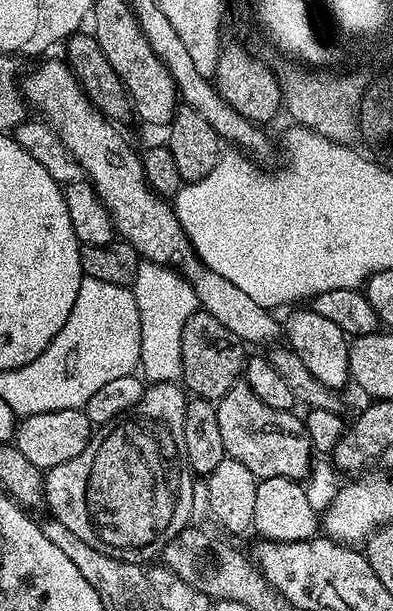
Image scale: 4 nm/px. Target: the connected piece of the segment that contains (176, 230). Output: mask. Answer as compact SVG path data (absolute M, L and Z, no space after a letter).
M59 58L41 65L27 81L24 92L29 104L34 103L43 118L58 132L60 140L72 154L81 172L86 176L92 188L100 195L106 205L108 215L116 226L116 234L123 242L130 244L140 254L141 260L162 263L173 269L179 269L184 278L196 291L196 302L203 310L218 317L221 325L226 325L245 345L268 343L272 345L281 338L282 323L275 319L267 307L260 307L258 301L246 297L226 277L214 273L196 258L192 243L178 221L173 204L161 199L148 186L144 176L143 158L124 140L119 126L104 118L101 108L93 105L84 96L80 82L69 69L67 62Z

